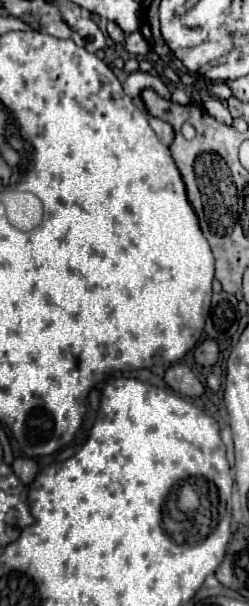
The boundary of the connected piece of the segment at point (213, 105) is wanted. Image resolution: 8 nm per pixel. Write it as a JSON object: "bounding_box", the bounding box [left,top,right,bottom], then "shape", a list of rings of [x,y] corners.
{"bounding_box":[202,97,232,125],"shape":[[[208,97],[208,99],[204,99],[202,103],[204,103],[204,109],[206,109],[216,121],[226,123],[226,125],[232,123],[232,115],[230,115],[228,107],[226,107],[218,97]]]}

